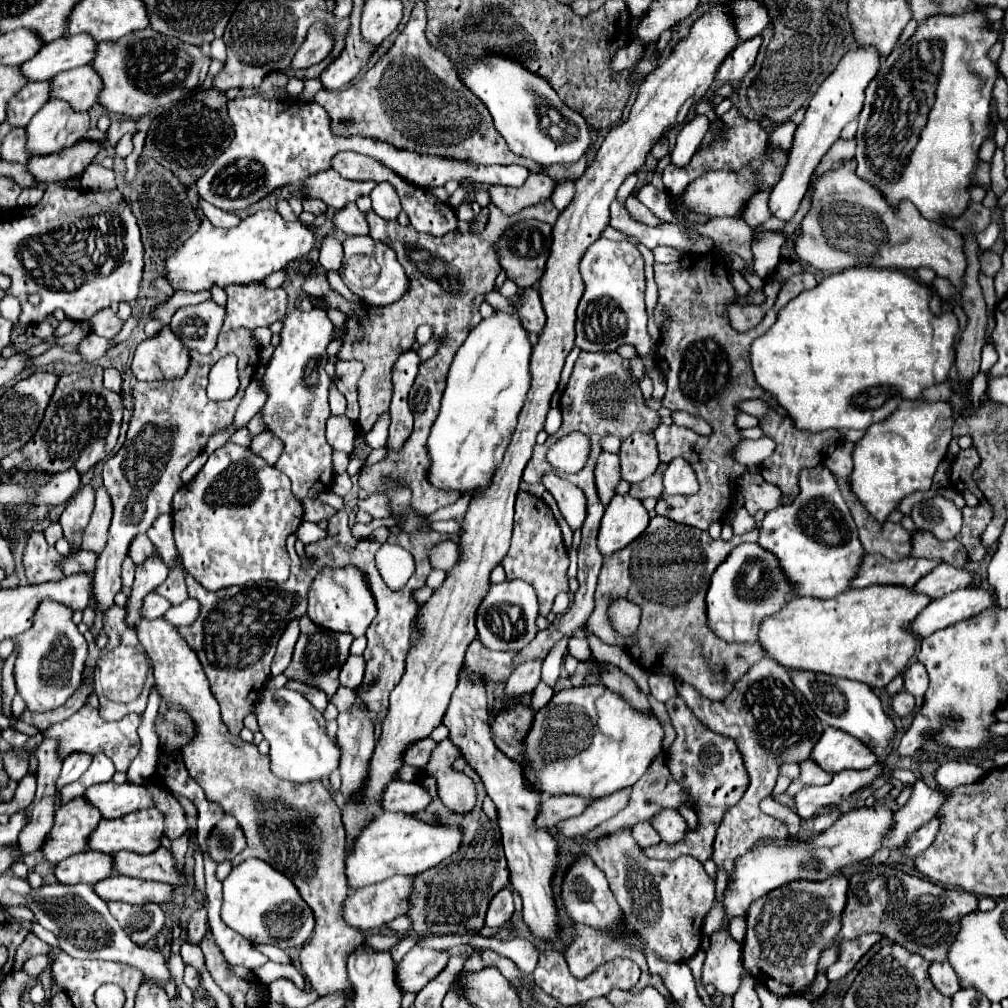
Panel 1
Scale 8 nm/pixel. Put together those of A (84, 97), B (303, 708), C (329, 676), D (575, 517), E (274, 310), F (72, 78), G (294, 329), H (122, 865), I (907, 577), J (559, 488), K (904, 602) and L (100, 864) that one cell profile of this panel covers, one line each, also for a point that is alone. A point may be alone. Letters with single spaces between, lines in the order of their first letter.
A F
B
C
D J
E
G
H
I
K
L

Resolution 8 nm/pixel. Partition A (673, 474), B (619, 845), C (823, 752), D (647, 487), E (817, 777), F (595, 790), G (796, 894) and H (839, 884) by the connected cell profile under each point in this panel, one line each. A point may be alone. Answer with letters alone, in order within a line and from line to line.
A
B
C
D
E
F
G H

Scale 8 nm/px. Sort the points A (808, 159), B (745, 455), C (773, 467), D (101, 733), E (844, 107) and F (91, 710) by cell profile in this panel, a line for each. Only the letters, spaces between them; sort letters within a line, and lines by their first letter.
A E
B
C
D F

